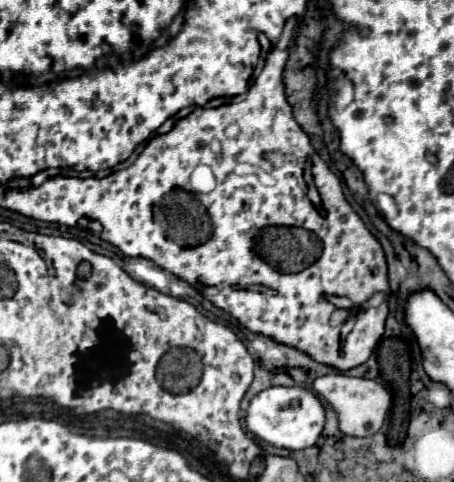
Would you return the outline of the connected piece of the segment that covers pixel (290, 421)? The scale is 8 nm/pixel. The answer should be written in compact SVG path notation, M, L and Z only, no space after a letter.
M270 387L260 391L246 409L246 429L278 449L306 449L316 443L324 427L324 407L318 397L302 387Z

